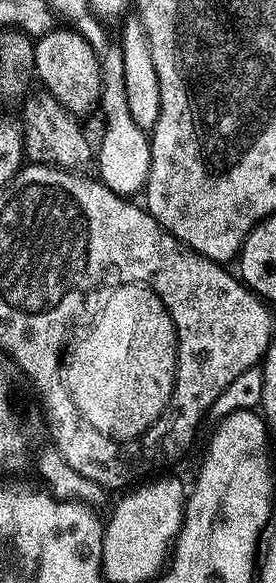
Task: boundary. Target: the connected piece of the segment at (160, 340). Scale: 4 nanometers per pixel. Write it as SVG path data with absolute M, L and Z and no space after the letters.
M134 279L134 287L124 287L110 295L94 331L90 333L90 329L84 329L84 333L78 333L72 341L70 355L57 357L58 385L68 395L76 413L84 421L90 421L96 431L140 437L146 434L160 413L164 413L172 397L174 369L178 358L178 345L173 334L169 330L162 331L162 319L164 323L166 316L168 305L160 301L160 293L156 293L152 285L144 283L144 279Z

